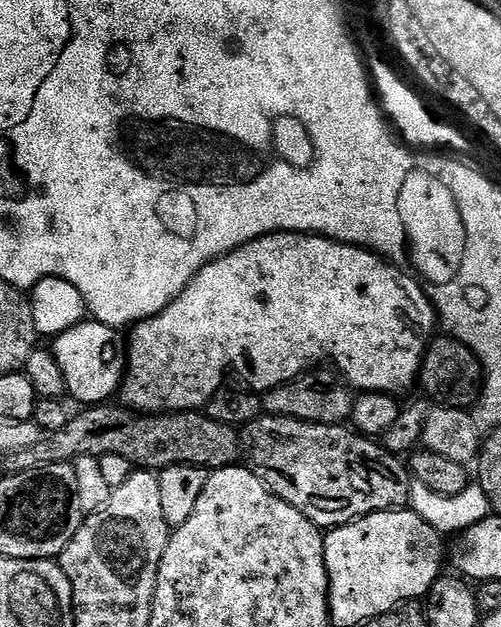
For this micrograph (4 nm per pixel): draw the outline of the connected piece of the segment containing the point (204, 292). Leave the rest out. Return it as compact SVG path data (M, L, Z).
M268 233L265 237L254 239L230 251L225 257L214 259L209 265L202 267L202 271L198 271L198 275L194 275L188 286L158 315L145 321L137 321L131 326L126 337L126 368L124 384L121 385L118 394L119 400L127 408L144 415L165 411L169 413L200 411L207 406L214 391L222 387L223 381L220 380L223 379L224 372L228 368L232 368L244 380L241 382L247 388L253 391L267 391L285 385L286 382L299 377L301 373L311 370L317 364L316 356L320 352L328 353L329 359L336 361L335 368L353 390L400 395L403 389L417 384L420 364L425 351L428 350L428 342L434 336L432 328L437 328L438 318L436 308L432 306L432 301L422 288L421 282L415 276L407 277L398 266L392 264L396 263L381 257L379 253L373 253L370 249L359 249L357 245L344 245L340 241L332 241L328 237L310 233Z

